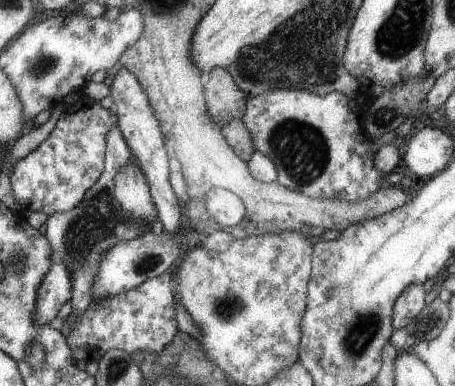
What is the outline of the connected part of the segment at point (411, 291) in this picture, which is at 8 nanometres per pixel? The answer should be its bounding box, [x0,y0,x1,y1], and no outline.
[392,283,425,329]

